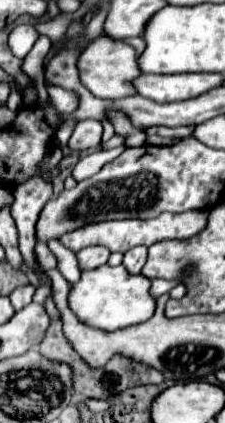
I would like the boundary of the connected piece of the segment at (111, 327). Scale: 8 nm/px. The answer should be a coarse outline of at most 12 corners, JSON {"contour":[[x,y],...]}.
{"contour":[[123,265],[81,271],[67,305],[103,331],[143,323],[155,299]]}

